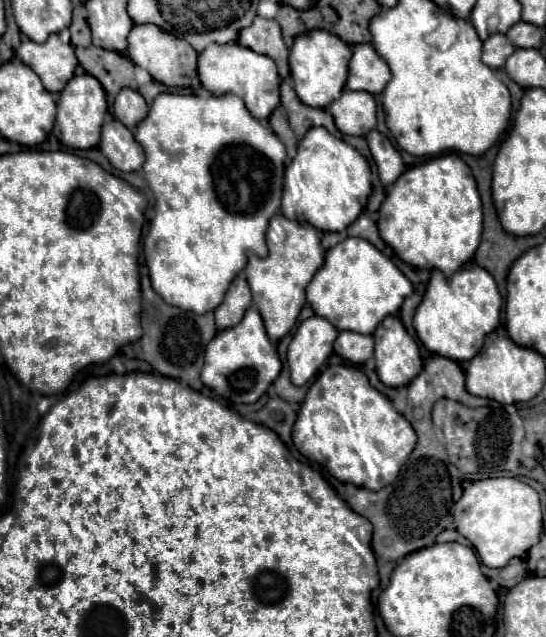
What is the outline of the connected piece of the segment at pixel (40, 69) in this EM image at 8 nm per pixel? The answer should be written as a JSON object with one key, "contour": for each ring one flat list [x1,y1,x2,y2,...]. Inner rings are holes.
{"contour":[[51,34,43,44,25,38,17,50,17,58,27,64,41,78,45,90,53,94,65,88,77,68,71,44,63,44,57,34]]}

